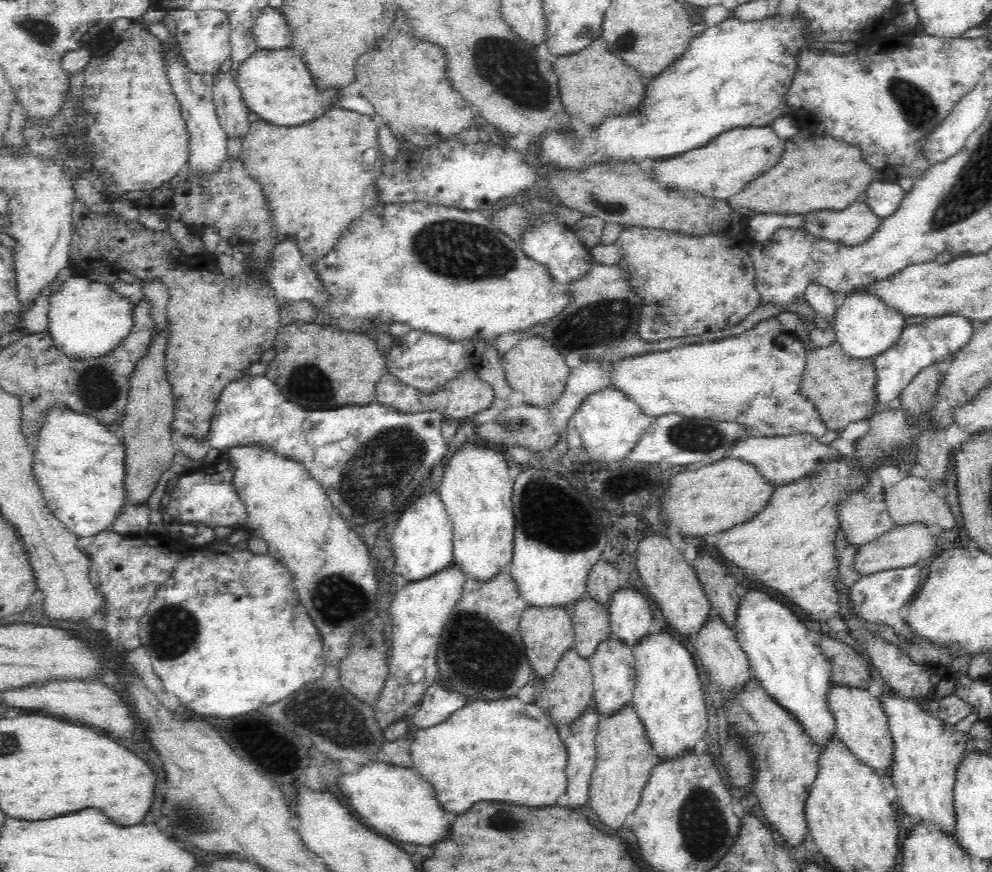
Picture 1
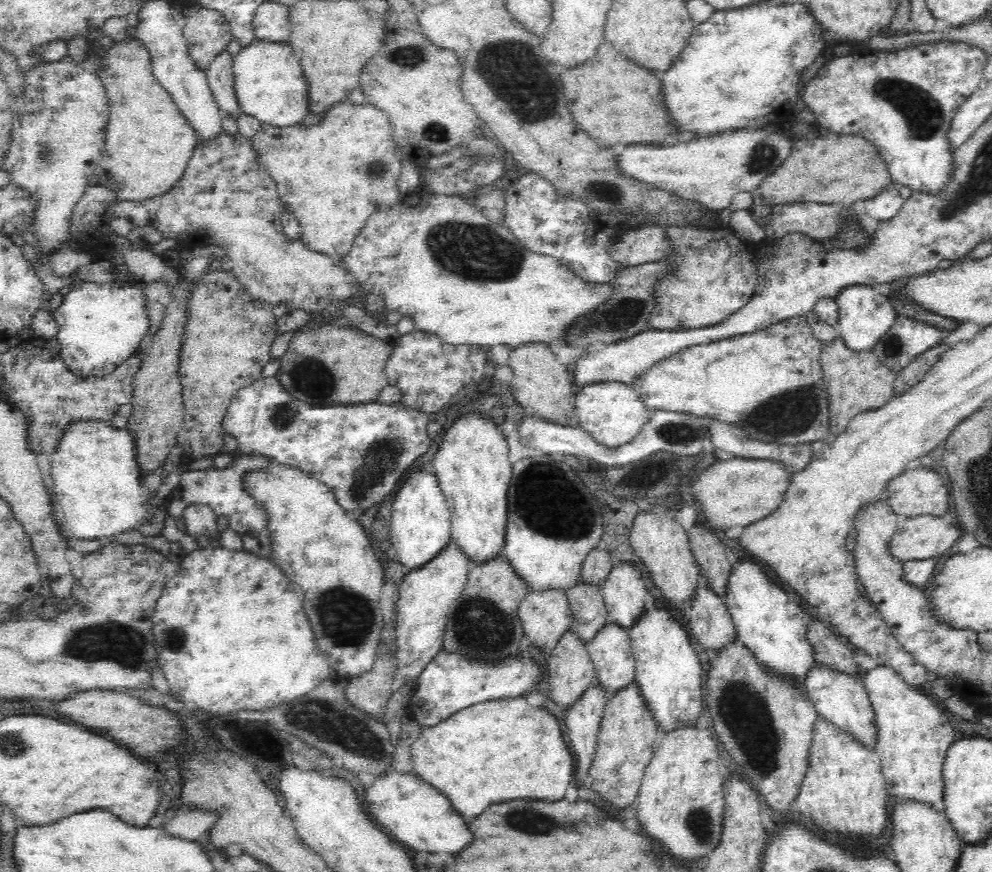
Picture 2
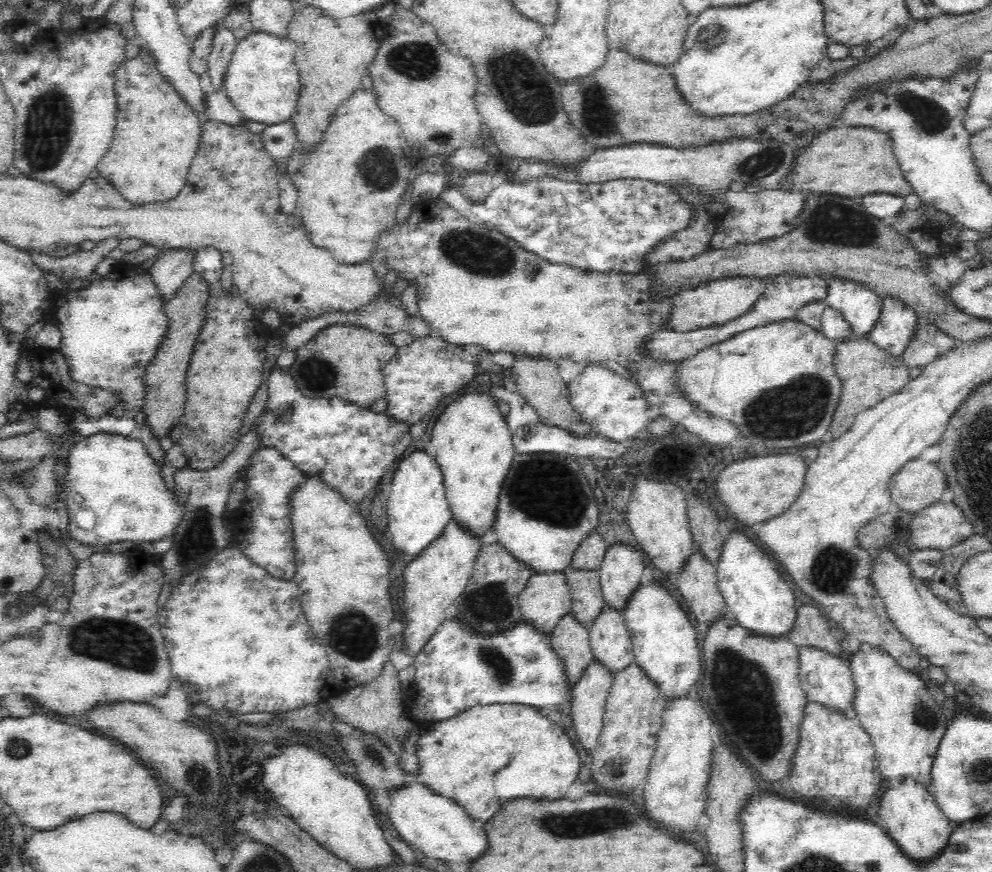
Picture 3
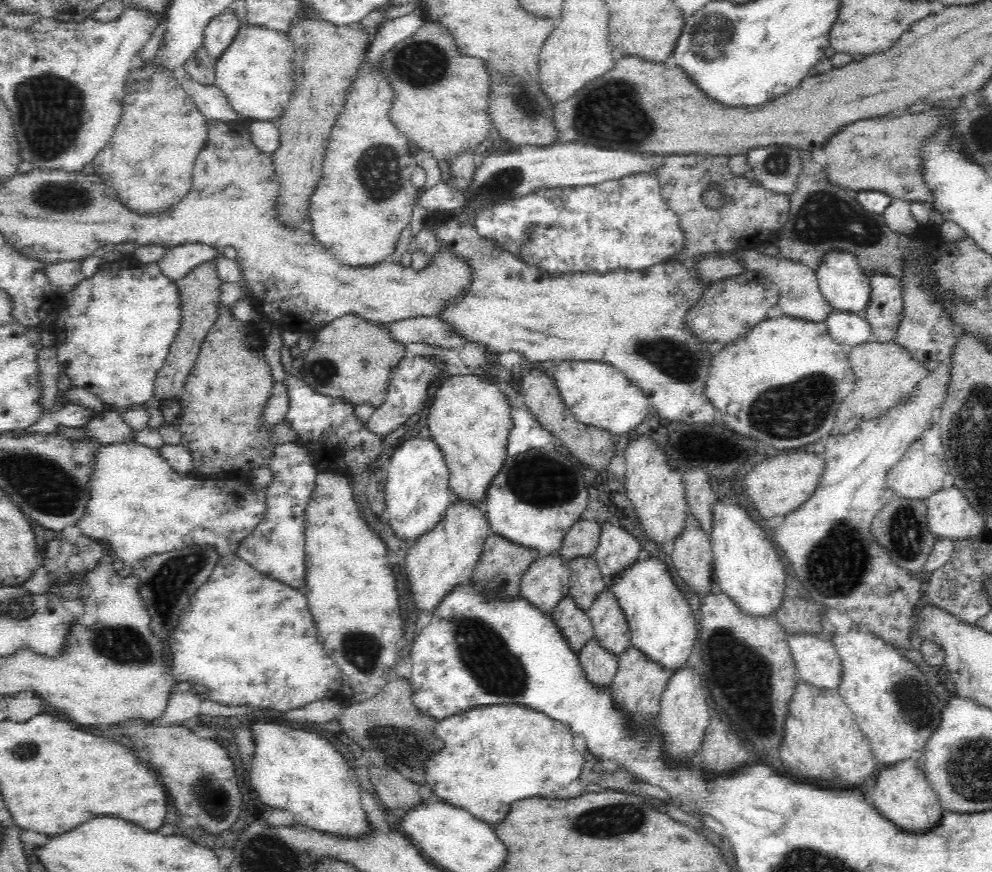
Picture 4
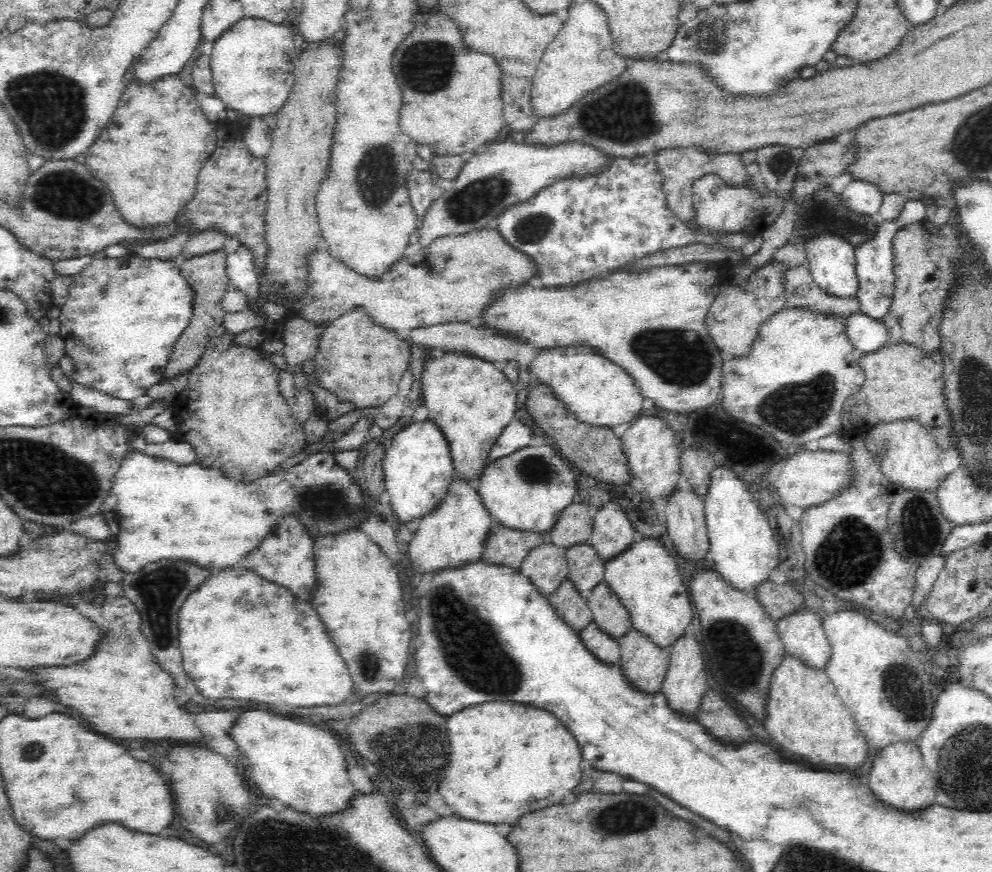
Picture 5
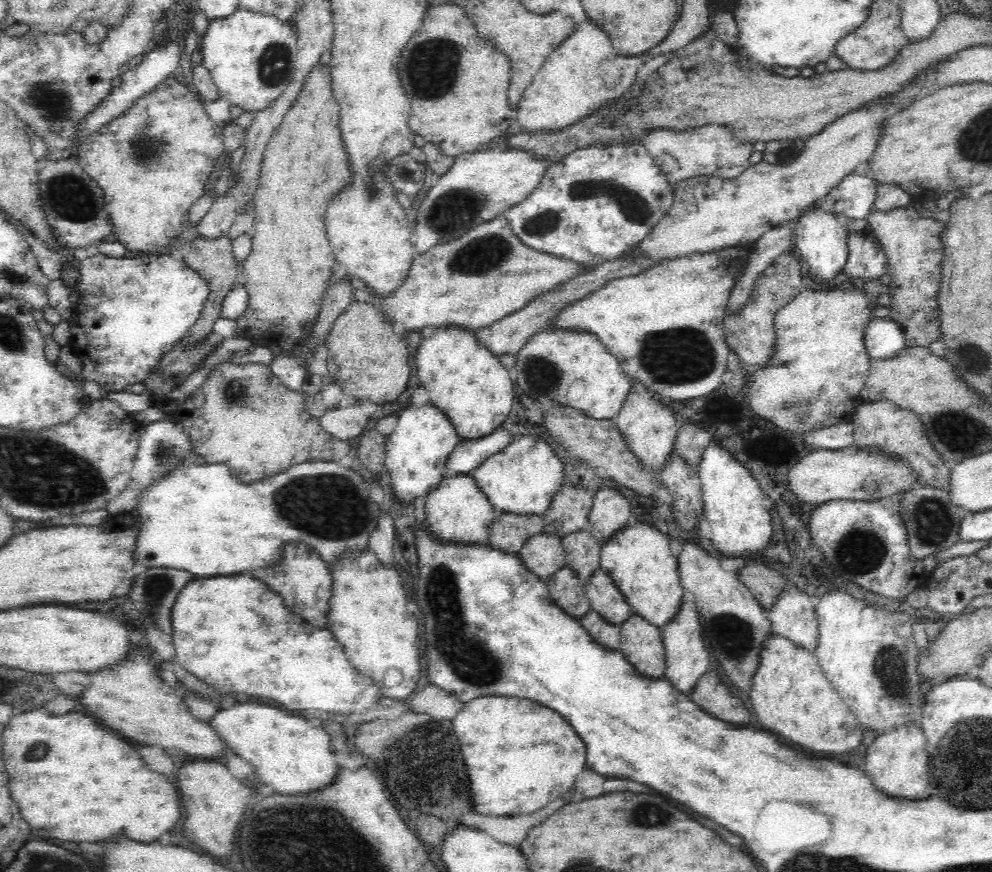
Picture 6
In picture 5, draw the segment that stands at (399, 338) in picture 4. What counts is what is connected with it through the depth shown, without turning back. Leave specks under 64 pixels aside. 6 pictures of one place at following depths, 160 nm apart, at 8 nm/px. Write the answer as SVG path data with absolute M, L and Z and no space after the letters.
M454 321L411 328L402 335L410 345L427 346L436 353L455 352L456 354L465 354L466 356L480 358L488 363L494 363L499 367L510 360L517 360L520 364L529 365L537 354L537 350L534 350L530 344L522 344L519 340L502 338L493 330L485 328L483 324L478 325L469 321Z

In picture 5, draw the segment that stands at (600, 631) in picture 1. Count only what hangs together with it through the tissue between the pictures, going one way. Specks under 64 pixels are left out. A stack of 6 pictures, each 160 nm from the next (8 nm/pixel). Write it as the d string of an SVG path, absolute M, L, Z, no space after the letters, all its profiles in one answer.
M587 543L572 546L566 550L565 557L569 569L567 578L574 584L578 594L587 601L594 588L604 581L605 563Z

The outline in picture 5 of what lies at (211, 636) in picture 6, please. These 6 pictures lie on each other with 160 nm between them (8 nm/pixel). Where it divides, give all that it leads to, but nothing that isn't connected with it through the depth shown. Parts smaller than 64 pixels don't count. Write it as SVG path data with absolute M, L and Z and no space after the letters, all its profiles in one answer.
M224 568L218 574L210 576L194 594L188 596L188 600L184 602L184 606L180 608L178 614L178 630L179 630L179 649L181 652L183 671L186 672L190 681L193 681L197 692L210 700L222 700L222 698L236 698L236 700L254 700L254 702L262 702L262 704L286 704L286 706L294 706L294 708L308 708L308 706L322 705L338 705L353 700L351 696L352 682L343 658L336 654L336 647L330 642L330 638L324 632L322 621L317 615L317 610L302 597L294 595L288 588L284 588L279 584L272 584L264 577L246 570L246 568Z

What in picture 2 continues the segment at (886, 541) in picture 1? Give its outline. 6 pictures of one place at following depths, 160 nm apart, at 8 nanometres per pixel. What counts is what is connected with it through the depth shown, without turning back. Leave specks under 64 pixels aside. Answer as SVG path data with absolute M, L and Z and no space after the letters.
M915 516L897 528L887 546L887 554L904 564L908 560L940 557L958 540L960 531L935 516Z

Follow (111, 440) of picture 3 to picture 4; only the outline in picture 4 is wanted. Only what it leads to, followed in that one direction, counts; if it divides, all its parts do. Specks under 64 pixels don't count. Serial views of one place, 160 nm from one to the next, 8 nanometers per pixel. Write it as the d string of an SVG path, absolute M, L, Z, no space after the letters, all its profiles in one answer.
M134 440L100 445L97 449L87 478L90 489L88 504L75 525L82 536L107 543L111 553L115 554L125 569L134 569L147 556L176 550L182 544L192 542L216 544L222 556L227 555L226 552L236 554L239 542L258 524L263 515L265 487L255 492L236 478L201 480L190 474L176 474L158 449Z

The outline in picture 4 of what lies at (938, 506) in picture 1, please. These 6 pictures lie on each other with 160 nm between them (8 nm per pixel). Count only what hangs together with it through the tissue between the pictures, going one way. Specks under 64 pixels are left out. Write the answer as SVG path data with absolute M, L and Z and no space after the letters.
M920 442L886 474L886 482L898 499L927 500L943 490L946 473L941 456L926 454Z

